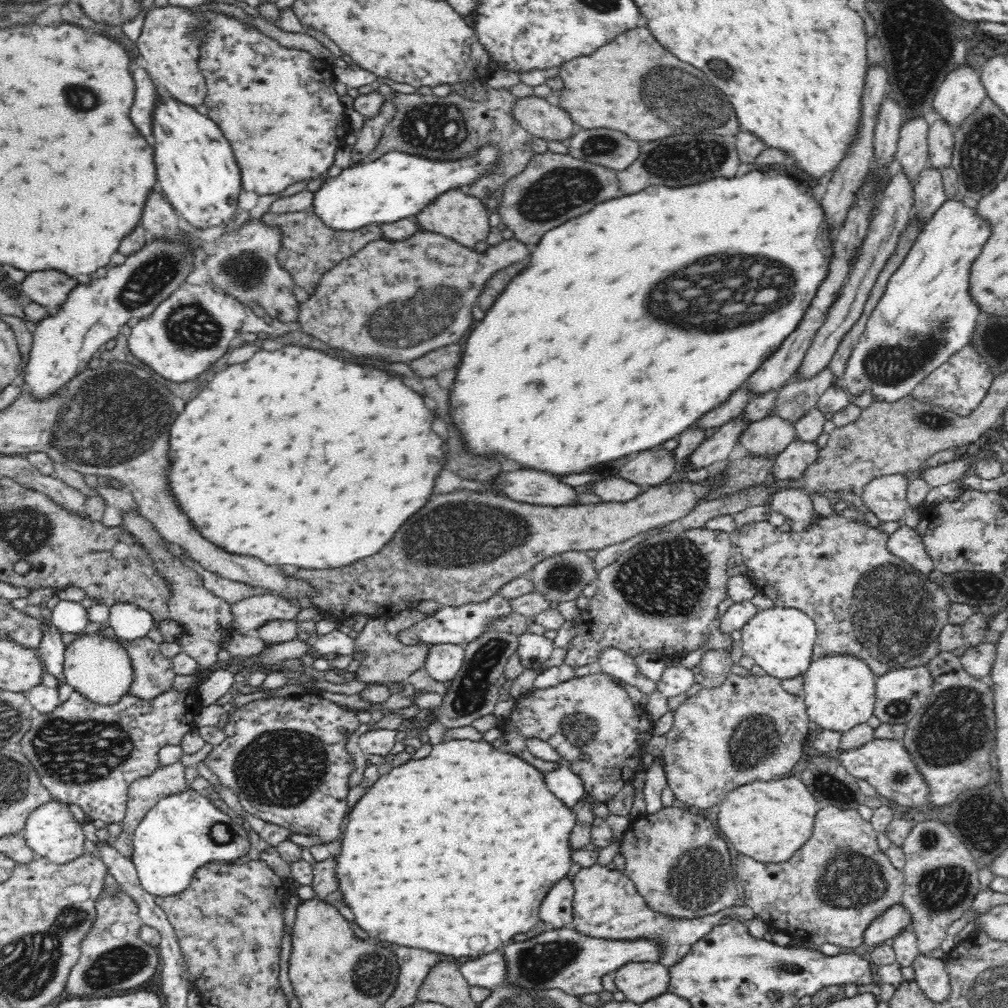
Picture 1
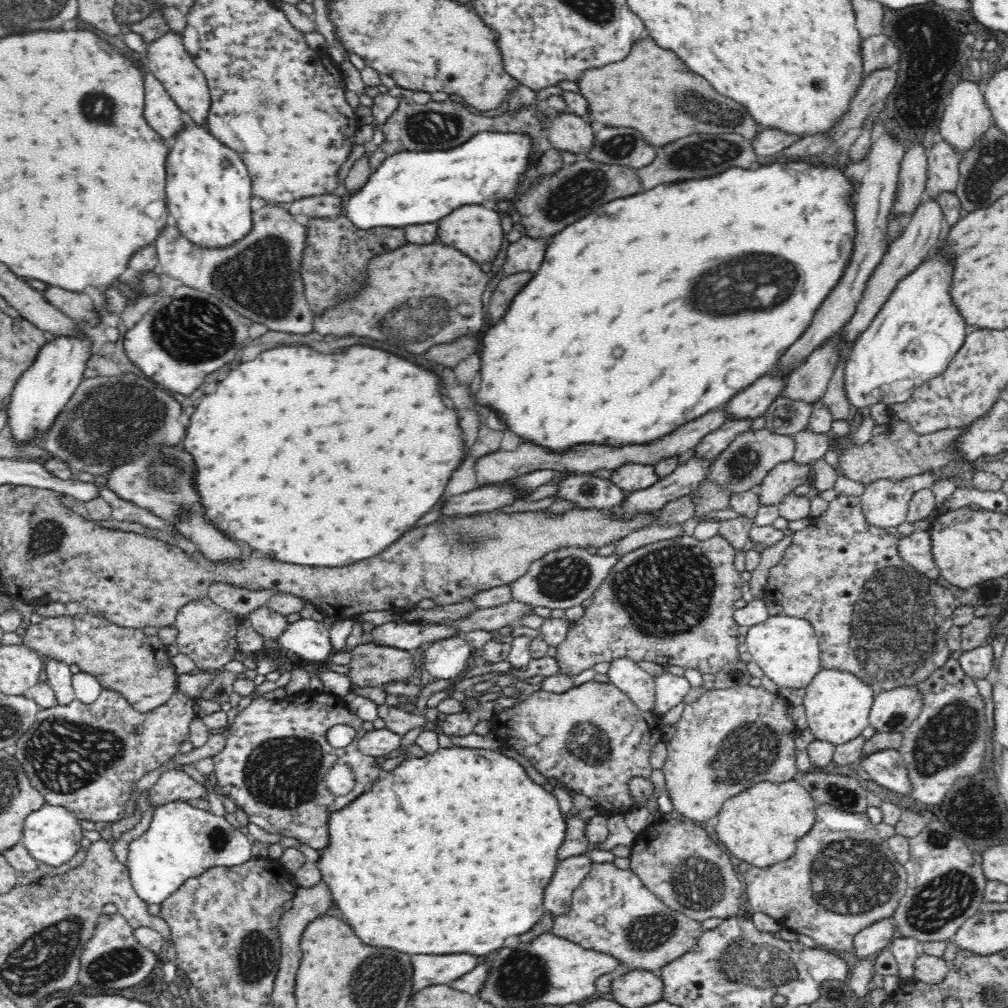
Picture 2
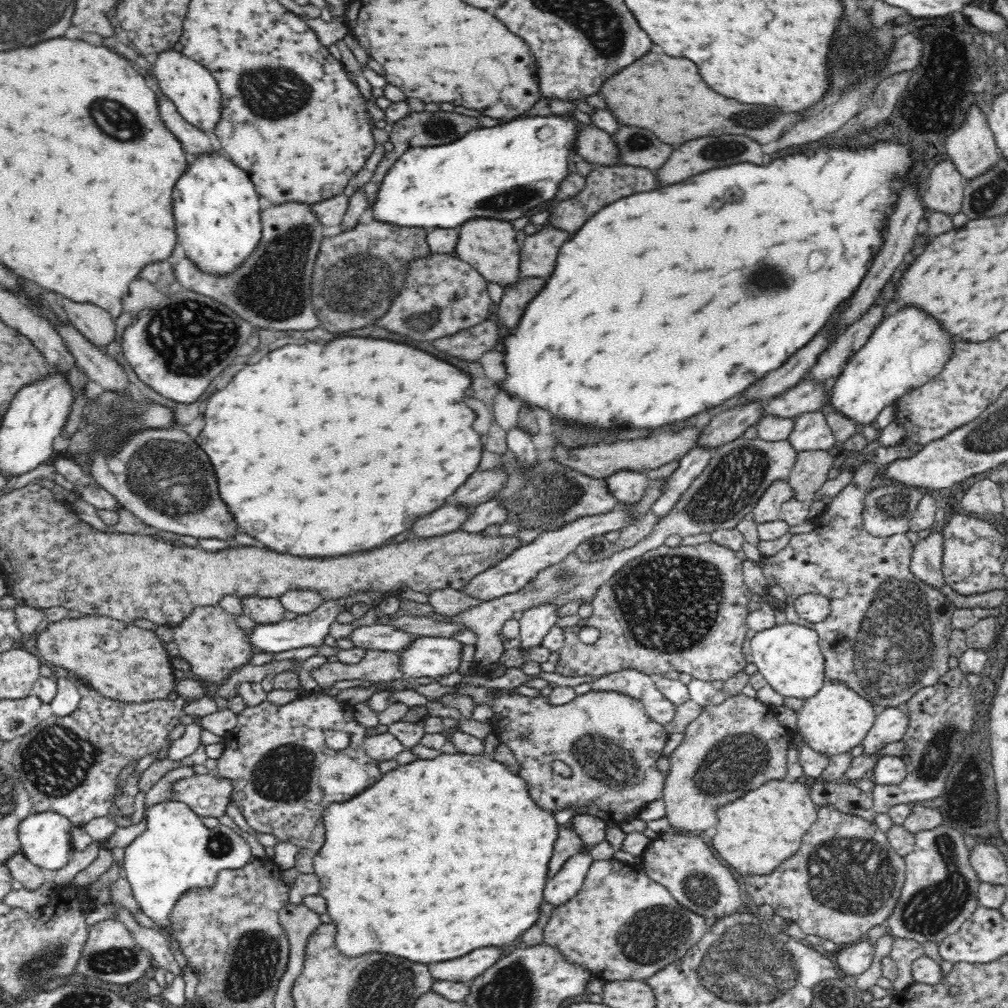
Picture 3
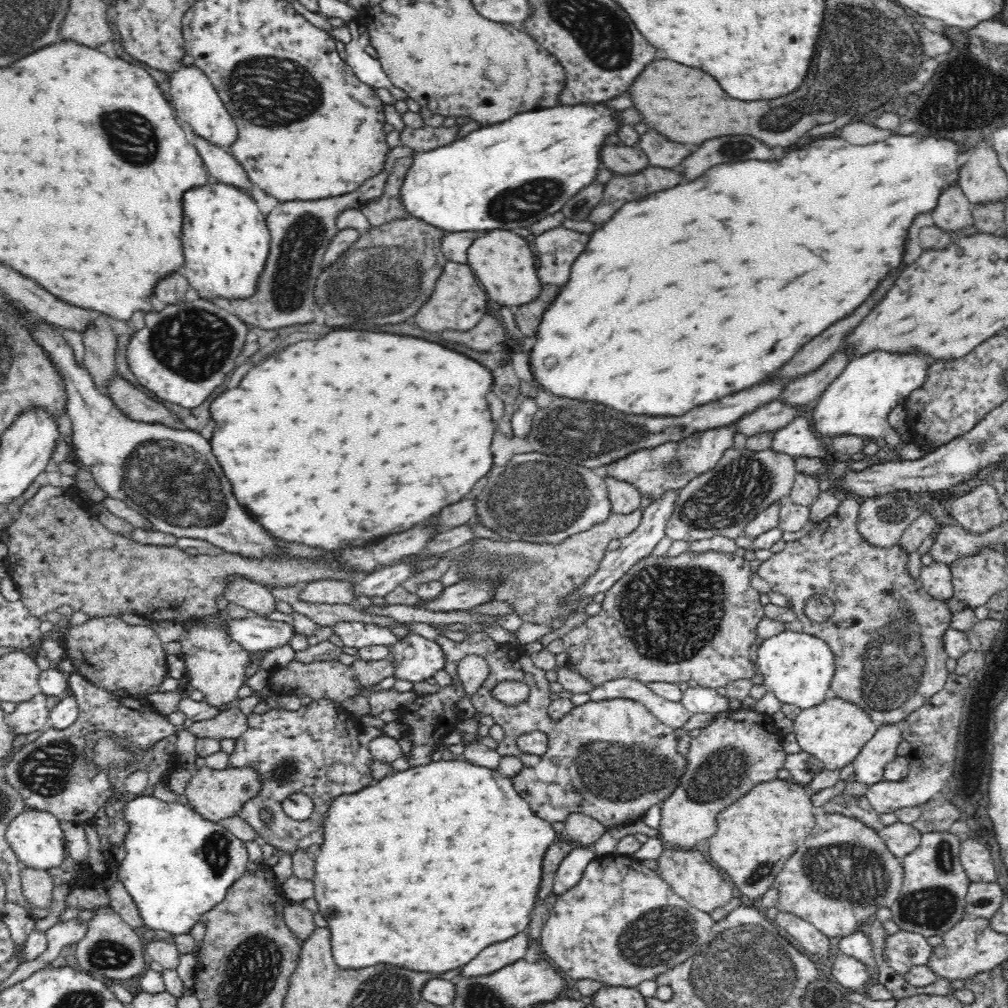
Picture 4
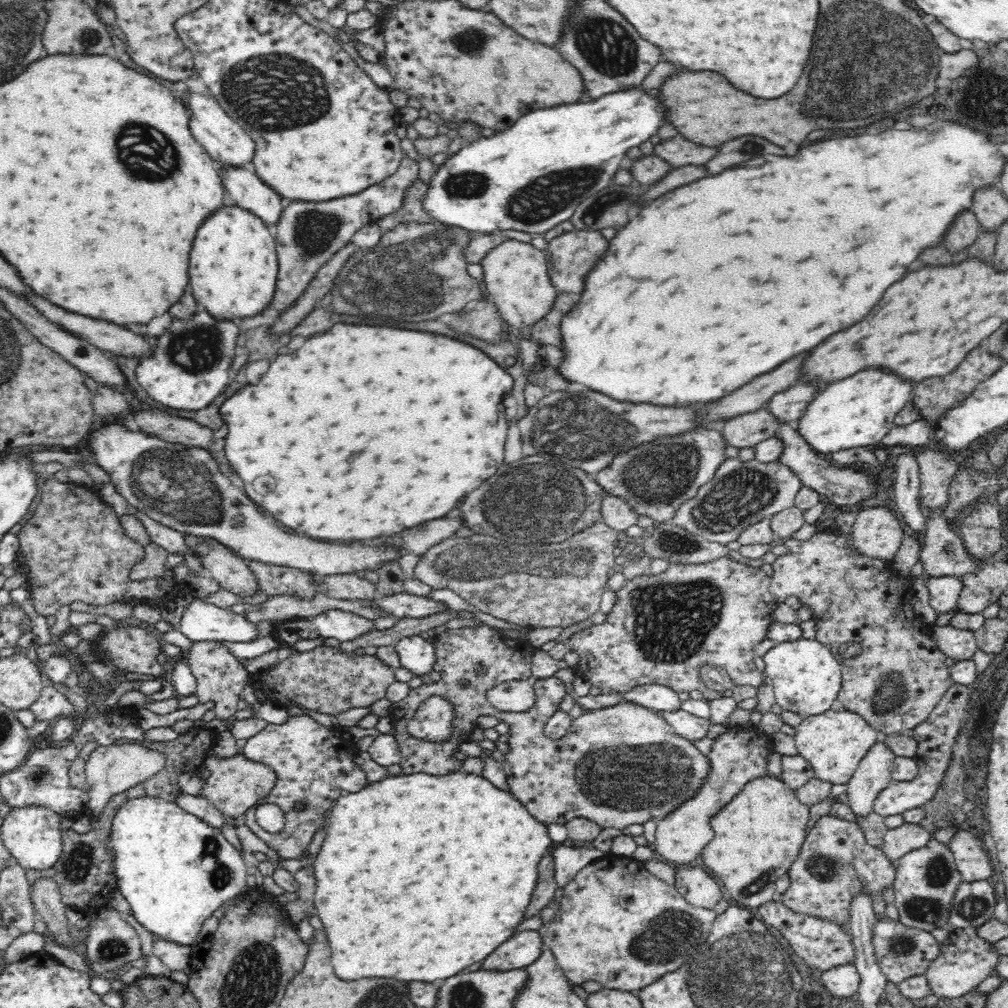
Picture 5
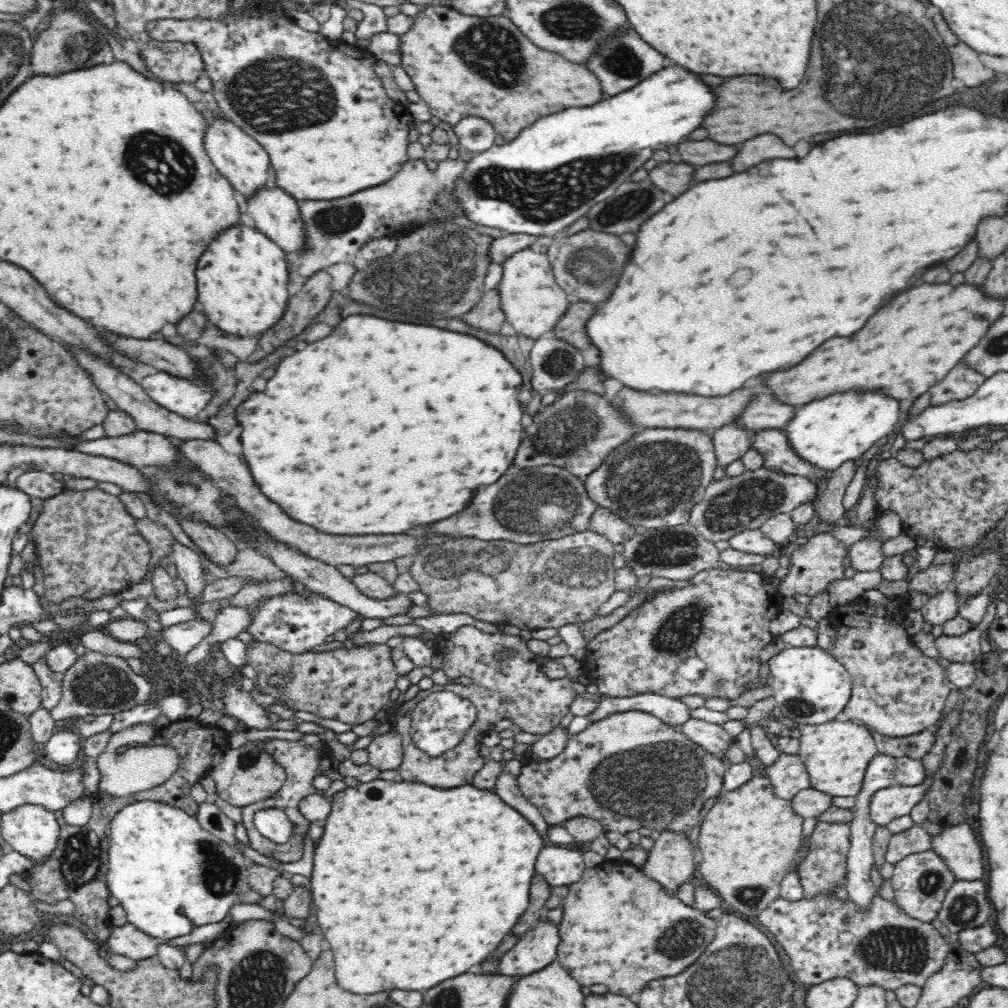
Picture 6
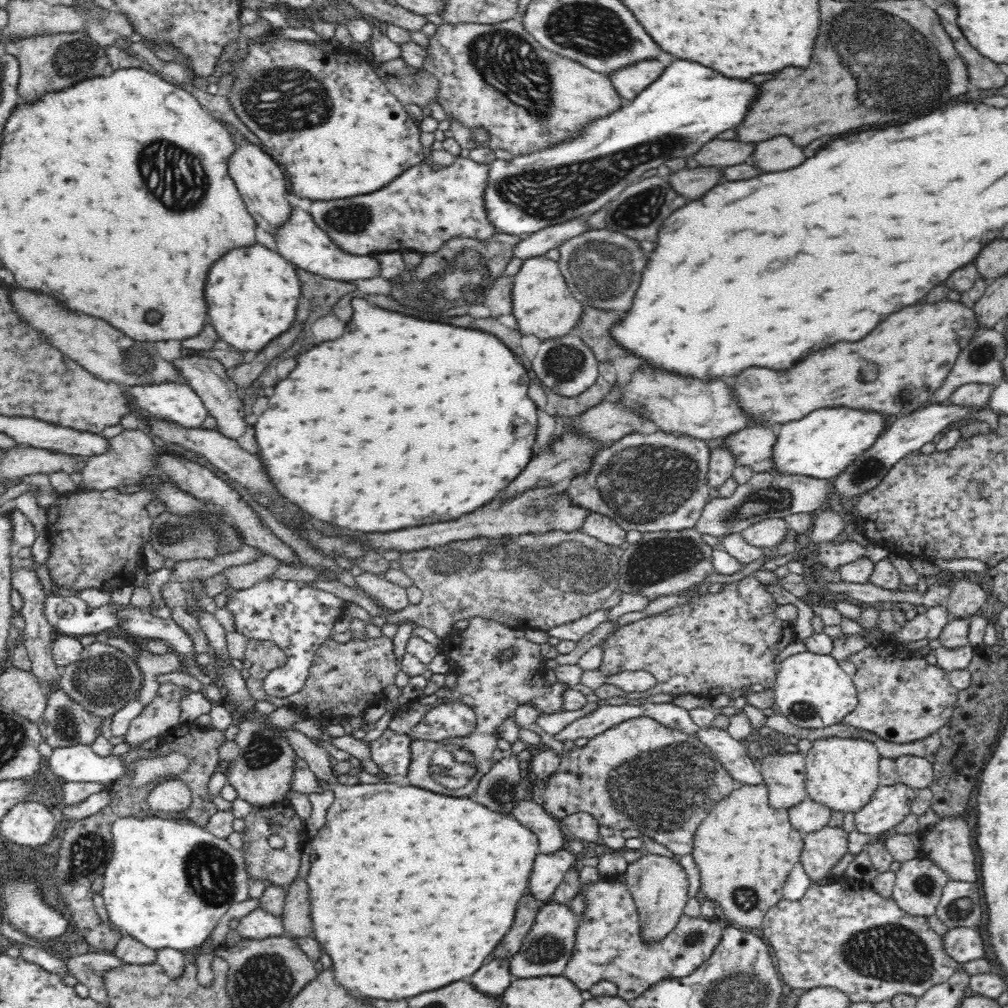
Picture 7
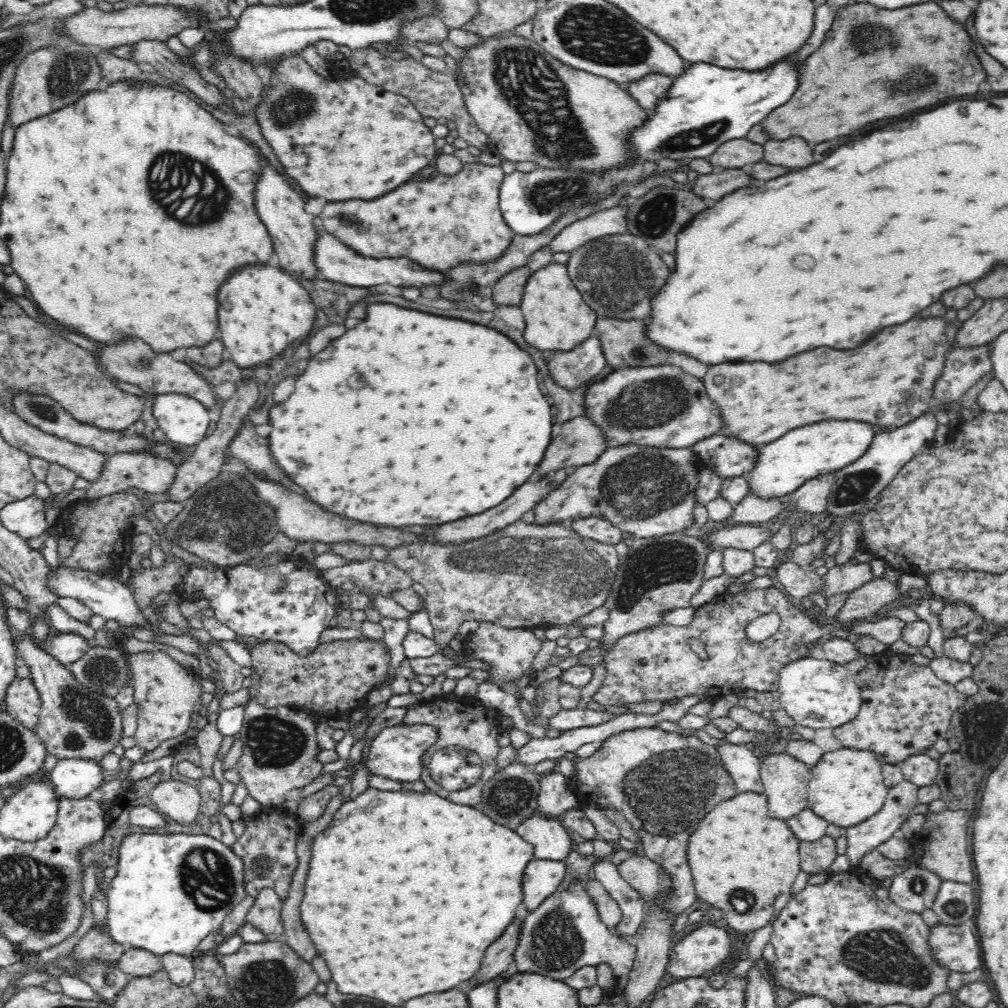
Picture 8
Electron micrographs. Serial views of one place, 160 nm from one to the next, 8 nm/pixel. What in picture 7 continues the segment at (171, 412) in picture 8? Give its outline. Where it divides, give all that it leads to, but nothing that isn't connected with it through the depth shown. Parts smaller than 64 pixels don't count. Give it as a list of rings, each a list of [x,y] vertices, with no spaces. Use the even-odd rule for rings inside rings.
[[[165,382],[153,385],[134,385],[125,388],[128,396],[135,399],[136,407],[144,414],[163,422],[176,423],[178,427],[200,429],[210,416],[198,393],[187,383]]]

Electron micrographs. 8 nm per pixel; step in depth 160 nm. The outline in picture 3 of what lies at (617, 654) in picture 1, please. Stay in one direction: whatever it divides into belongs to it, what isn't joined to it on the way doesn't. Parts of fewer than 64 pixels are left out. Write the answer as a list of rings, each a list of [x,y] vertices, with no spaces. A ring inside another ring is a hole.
[[[628,669],[598,677],[590,684],[592,691],[616,691],[638,699],[652,720],[666,725],[674,720],[677,706],[656,688],[653,679],[643,672]]]

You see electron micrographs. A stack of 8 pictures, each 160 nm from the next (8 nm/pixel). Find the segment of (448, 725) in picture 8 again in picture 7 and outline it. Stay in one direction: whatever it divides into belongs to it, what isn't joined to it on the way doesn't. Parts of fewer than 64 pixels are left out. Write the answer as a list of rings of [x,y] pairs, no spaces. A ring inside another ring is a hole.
[[[482,617],[469,619],[468,628],[454,632],[452,640],[448,640],[446,658],[458,676],[457,685],[453,688],[442,686],[434,694],[424,694],[410,701],[396,712],[389,728],[400,734],[410,734],[430,709],[447,701],[470,707],[477,720],[472,734],[466,738],[450,737],[439,745],[432,741],[414,741],[407,777],[413,786],[426,791],[454,798],[471,797],[476,794],[480,780],[492,768],[492,750],[496,748],[495,741],[499,739],[498,728],[502,728],[502,721],[514,715],[514,710],[526,702],[538,706],[542,713],[560,712],[563,709],[562,692],[572,686],[562,681],[551,687],[544,684],[544,657],[540,653],[540,644],[530,641],[524,629],[510,628]],[[507,650],[511,650],[511,655],[504,656]]]

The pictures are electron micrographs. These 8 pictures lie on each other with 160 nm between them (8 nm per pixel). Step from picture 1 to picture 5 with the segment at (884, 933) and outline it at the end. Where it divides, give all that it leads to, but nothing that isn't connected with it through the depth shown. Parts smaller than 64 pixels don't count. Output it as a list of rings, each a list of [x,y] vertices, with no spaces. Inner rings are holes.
[[[844,965],[831,968],[818,976],[826,990],[833,998],[846,999],[853,1002],[859,989],[860,977],[854,965]]]

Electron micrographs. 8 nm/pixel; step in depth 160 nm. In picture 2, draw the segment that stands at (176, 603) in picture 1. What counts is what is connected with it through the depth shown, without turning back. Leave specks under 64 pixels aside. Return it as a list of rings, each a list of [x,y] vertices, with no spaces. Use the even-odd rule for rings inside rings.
[[[209,597],[190,601],[180,608],[175,618],[176,646],[180,649],[180,653],[194,661],[197,672],[223,670],[223,666],[232,662],[239,650],[237,641],[239,621],[240,619],[234,614],[212,602]]]

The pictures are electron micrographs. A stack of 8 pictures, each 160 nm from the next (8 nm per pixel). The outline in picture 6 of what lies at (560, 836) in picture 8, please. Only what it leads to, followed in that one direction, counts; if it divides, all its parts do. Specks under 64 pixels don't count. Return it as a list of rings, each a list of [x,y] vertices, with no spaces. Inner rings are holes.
[[[504,772],[502,776],[498,778],[496,787],[498,787],[497,795],[534,826],[542,842],[548,842],[548,830],[551,826],[548,825],[548,821],[546,821],[540,813],[540,809],[522,795],[518,787],[517,778],[509,772]]]

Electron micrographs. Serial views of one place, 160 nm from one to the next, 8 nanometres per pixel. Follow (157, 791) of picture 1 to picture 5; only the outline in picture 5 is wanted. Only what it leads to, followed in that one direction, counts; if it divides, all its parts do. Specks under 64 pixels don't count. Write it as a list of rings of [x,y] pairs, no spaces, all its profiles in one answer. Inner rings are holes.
[[[240,752],[237,756],[220,758],[218,754],[208,755],[201,769],[203,774],[202,796],[207,798],[222,813],[234,819],[242,817],[250,808],[270,795],[278,775],[270,766],[252,761]]]

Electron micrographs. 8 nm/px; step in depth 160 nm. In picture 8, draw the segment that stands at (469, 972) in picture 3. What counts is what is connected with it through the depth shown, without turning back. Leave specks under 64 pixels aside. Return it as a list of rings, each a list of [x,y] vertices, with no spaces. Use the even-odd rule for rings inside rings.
[[[578,878],[566,890],[554,892],[540,906],[529,911],[519,931],[514,960],[517,969],[520,972],[542,974],[554,980],[562,981],[582,967],[596,967],[606,962],[612,965],[619,986],[625,987],[637,955],[635,944],[626,943],[602,923],[598,907],[587,892],[587,886]]]

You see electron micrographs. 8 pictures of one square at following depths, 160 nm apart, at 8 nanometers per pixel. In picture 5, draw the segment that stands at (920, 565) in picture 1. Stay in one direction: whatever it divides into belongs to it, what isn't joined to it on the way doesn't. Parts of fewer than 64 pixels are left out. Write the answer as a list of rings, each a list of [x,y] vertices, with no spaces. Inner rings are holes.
[[[943,576],[940,578],[929,578],[927,582],[929,604],[936,614],[957,612],[957,602],[962,587],[963,581],[959,577]]]

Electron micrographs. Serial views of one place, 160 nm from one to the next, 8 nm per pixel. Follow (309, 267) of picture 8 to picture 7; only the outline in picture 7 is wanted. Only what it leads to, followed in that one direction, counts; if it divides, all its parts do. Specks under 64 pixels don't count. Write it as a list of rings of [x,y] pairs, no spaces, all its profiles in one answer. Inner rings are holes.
[[[252,143],[237,146],[229,158],[228,168],[230,168],[230,176],[240,191],[247,211],[254,217],[255,222],[275,240],[279,230],[289,221],[294,210],[286,199],[290,193],[288,192],[290,186],[284,171],[268,153]]]

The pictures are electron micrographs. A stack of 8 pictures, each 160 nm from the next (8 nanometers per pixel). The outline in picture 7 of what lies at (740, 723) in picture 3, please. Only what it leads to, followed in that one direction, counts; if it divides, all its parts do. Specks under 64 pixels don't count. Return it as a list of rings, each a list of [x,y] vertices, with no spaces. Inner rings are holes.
[[[656,854],[640,856],[634,862],[628,863],[622,874],[628,891],[634,899],[638,916],[640,917],[640,935],[646,945],[653,945],[666,940],[667,936],[677,926],[684,915],[684,906],[688,899],[688,877],[682,865],[676,861]]]

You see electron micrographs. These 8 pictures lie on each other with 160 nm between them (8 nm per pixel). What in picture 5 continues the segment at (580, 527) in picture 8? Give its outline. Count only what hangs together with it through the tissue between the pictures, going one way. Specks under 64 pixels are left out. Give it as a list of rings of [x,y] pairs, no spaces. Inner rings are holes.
[[[605,495],[601,502],[600,521],[620,532],[621,537],[627,528],[638,524],[638,517],[638,513],[618,497]]]

